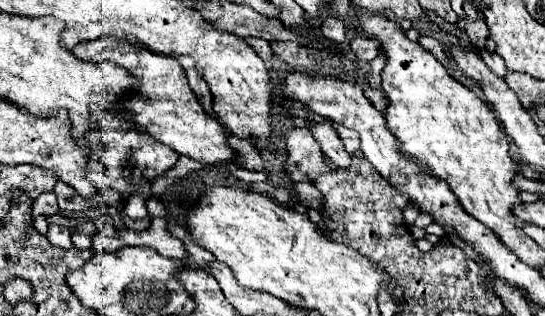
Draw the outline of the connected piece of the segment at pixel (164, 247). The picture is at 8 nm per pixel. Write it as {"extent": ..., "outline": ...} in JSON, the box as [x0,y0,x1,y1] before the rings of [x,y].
{"extent":[117,218,187,264],"outline":[[[153,218],[151,226],[143,232],[135,232],[135,230],[119,230],[117,236],[127,244],[127,246],[149,246],[159,250],[163,256],[169,258],[177,258],[181,262],[187,264],[185,260],[185,248],[181,248],[181,240],[175,238],[169,230],[163,218]]]}

